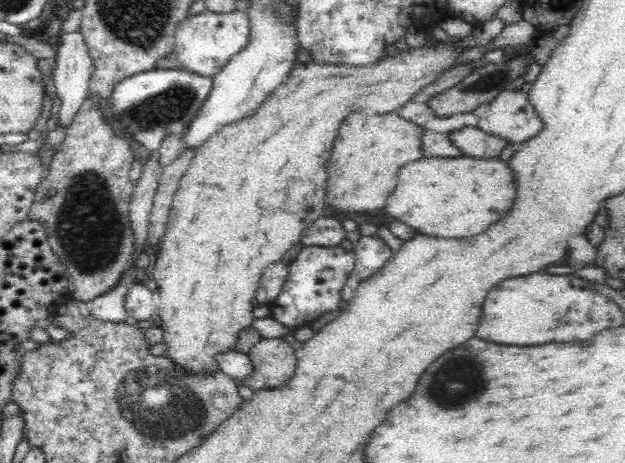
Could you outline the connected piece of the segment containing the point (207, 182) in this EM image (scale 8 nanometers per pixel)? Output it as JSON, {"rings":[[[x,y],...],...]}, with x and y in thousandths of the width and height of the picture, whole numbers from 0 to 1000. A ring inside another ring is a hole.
{"rings":[[[701,91],[701,99],[682,99],[654,104],[642,110],[630,121],[618,119],[611,134],[598,138],[598,143],[515,143],[515,138],[477,136],[469,145],[464,162],[459,164],[456,177],[442,186],[440,194],[427,207],[426,218],[410,238],[406,246],[395,248],[394,255],[384,255],[368,263],[354,281],[331,300],[331,307],[318,315],[312,324],[310,346],[301,363],[301,371],[291,380],[288,389],[288,406],[278,419],[278,441],[272,454],[272,471],[266,479],[266,505],[259,514],[256,540],[250,536],[250,570],[243,583],[243,600],[253,613],[250,637],[250,663],[246,687],[256,687],[256,708],[262,717],[262,732],[256,741],[266,747],[266,773],[285,788],[285,795],[298,799],[298,806],[307,806],[310,812],[334,814],[352,801],[347,784],[349,769],[355,762],[365,762],[374,756],[374,747],[381,747],[381,728],[386,713],[398,706],[406,695],[406,644],[418,607],[419,590],[429,570],[450,564],[454,549],[474,527],[482,523],[480,510],[486,501],[486,492],[493,484],[499,484],[506,471],[515,467],[518,454],[518,406],[522,406],[522,376],[512,376],[522,367],[522,350],[528,341],[531,328],[531,307],[538,298],[541,276],[547,261],[566,240],[602,242],[605,246],[621,246],[621,242],[634,242],[640,231],[654,218],[661,218],[662,207],[672,201],[680,186],[694,179],[712,153],[730,140],[731,123],[746,104],[730,102],[725,93]]]}

